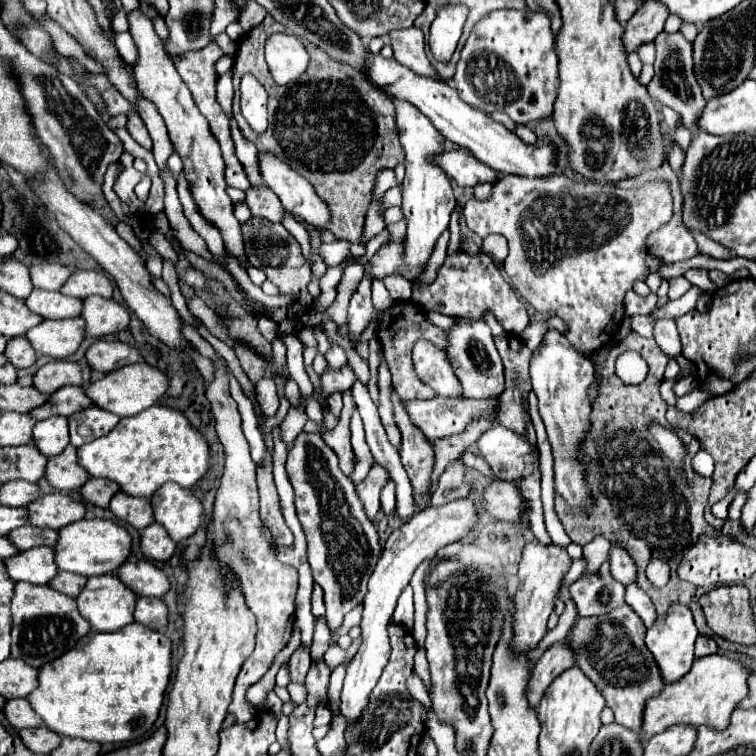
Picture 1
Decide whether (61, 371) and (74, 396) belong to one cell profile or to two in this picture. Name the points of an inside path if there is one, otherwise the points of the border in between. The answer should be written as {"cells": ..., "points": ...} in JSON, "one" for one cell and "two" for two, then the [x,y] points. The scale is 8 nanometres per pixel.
{"cells":"two","points":[[48,396],[52,395],[52,393],[55,393],[56,391],[59,391],[62,387],[67,387],[68,385],[82,386],[85,388]]}

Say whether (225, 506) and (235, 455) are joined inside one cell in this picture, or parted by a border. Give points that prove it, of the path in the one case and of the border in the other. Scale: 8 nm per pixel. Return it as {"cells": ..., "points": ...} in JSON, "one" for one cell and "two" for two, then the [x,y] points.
{"cells":"one","points":[[234,481]]}

